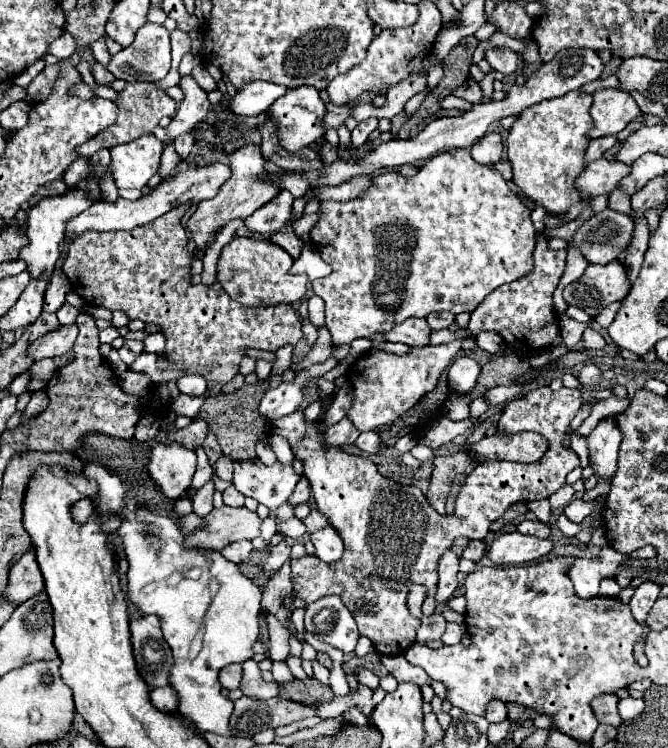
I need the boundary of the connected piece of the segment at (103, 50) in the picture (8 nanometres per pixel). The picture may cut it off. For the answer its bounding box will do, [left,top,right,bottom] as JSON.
[91,38,111,66]

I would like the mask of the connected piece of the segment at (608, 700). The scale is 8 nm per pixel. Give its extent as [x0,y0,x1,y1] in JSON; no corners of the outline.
[591,694,621,726]

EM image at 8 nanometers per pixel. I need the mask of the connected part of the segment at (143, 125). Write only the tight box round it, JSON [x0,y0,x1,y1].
[77,82,177,158]

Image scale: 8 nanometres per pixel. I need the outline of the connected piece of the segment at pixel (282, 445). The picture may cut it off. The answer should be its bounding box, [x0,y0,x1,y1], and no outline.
[273,436,293,464]

